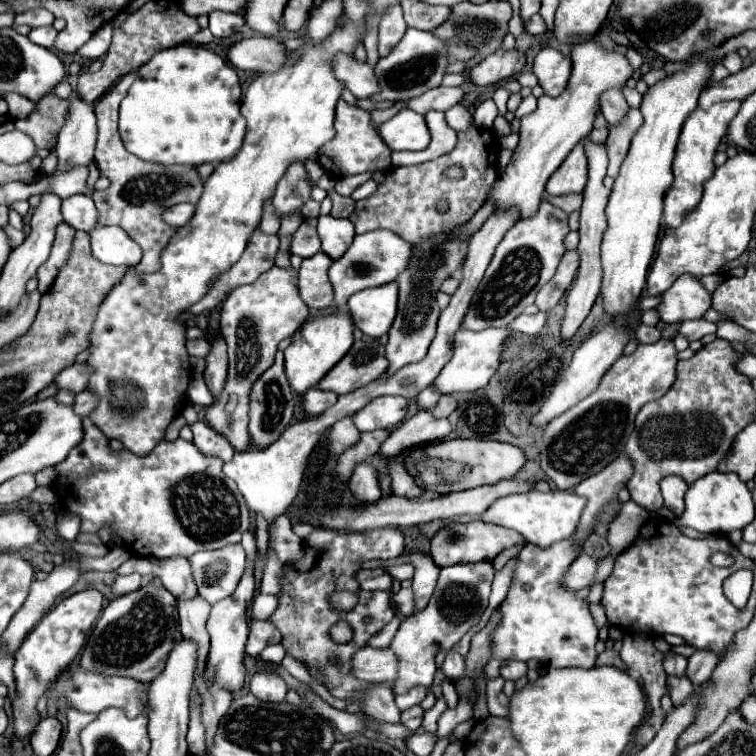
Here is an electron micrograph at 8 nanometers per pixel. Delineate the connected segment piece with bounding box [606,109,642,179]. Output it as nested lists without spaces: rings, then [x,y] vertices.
[[[630,109],[626,113],[626,117],[620,121],[620,125],[612,125],[610,127],[610,135],[606,141],[606,149],[608,149],[608,157],[610,157],[610,165],[608,165],[608,175],[616,179],[618,169],[628,153],[630,141],[634,137],[634,133],[638,131],[638,127],[642,125],[642,113],[638,109]]]

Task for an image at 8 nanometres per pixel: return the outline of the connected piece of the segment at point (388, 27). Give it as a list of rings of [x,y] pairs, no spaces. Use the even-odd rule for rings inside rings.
[[[394,5],[392,9],[388,9],[388,13],[380,21],[380,57],[386,57],[394,49],[394,45],[404,37],[406,29],[408,27],[402,17],[402,7]]]

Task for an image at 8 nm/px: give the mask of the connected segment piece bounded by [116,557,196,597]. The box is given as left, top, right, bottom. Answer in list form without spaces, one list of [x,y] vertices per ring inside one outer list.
[[[130,557],[116,569],[118,575],[130,575],[136,571],[152,579],[158,577],[160,583],[174,597],[192,597],[192,593],[196,593],[196,583],[186,557],[170,557],[170,559],[160,559],[156,563],[140,557]]]

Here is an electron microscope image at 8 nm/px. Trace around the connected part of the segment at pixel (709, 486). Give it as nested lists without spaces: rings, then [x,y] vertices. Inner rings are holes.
[[[712,471],[692,483],[686,491],[686,509],[676,519],[676,525],[692,527],[700,533],[730,533],[734,529],[744,529],[754,519],[754,501],[746,483],[740,481],[736,473]]]

